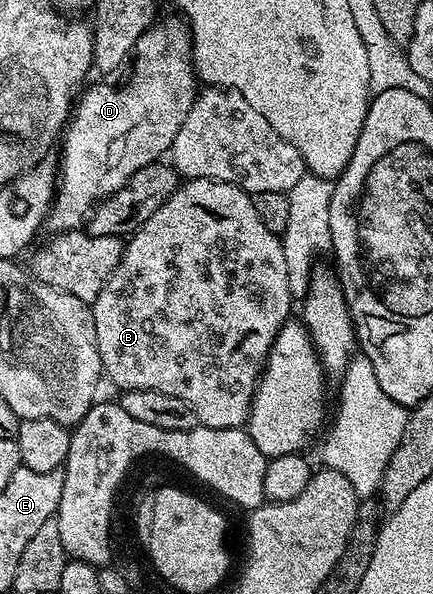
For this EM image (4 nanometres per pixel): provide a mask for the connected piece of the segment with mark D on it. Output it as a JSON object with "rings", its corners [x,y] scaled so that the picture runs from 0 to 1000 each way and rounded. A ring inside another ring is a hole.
{"rings":[[[367,34],[321,62],[321,77],[326,82],[319,86],[323,91],[312,104],[312,120],[286,145],[210,145],[201,153],[189,153],[192,167],[187,158],[171,177],[143,227],[145,261],[132,266],[134,306],[109,372],[111,386],[118,384],[122,391],[180,386],[222,342],[289,313],[316,283],[370,271],[393,254],[418,209],[427,209],[427,195],[436,195],[436,182],[450,173],[455,157],[439,56],[395,57],[393,40]]]}

